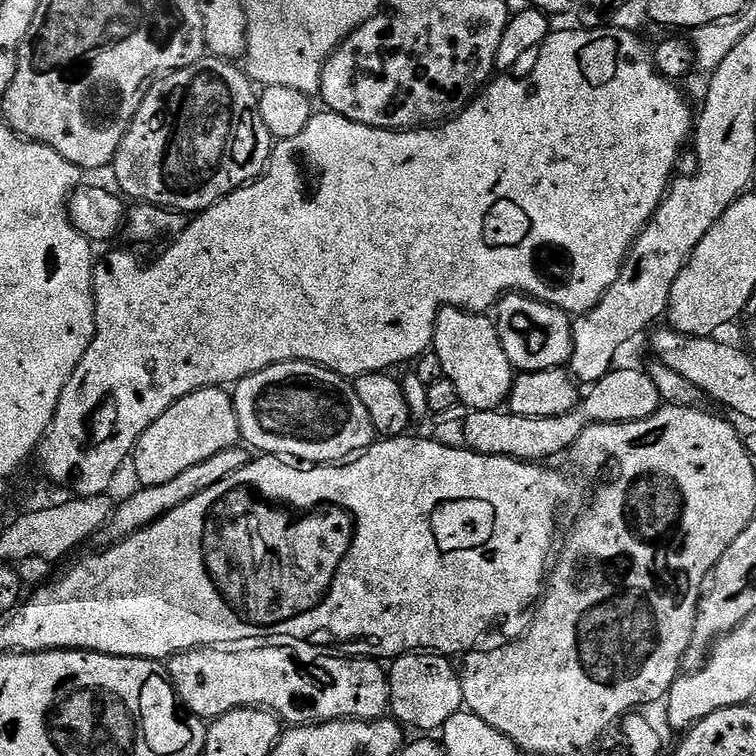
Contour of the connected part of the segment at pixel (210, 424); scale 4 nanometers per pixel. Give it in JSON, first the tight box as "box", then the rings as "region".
{"box":[130,387,240,487],"region":[[[223,387],[200,388],[194,394],[174,402],[174,406],[170,406],[170,410],[166,410],[166,414],[158,418],[158,422],[151,424],[141,434],[130,457],[130,468],[132,464],[137,478],[140,479],[139,483],[143,487],[162,486],[162,482],[170,482],[170,478],[182,474],[182,470],[190,470],[190,466],[195,466],[197,462],[206,462],[206,458],[218,454],[218,450],[237,447],[240,439],[239,422],[233,397]]]}

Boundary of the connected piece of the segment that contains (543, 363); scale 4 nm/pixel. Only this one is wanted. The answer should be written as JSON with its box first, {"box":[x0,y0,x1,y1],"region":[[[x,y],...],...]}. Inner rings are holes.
{"box":[494,292,572,372],"region":[[[510,292],[500,299],[494,312],[496,333],[510,358],[513,369],[520,372],[541,372],[564,368],[572,358],[572,325],[569,313],[555,308],[523,292]]]}

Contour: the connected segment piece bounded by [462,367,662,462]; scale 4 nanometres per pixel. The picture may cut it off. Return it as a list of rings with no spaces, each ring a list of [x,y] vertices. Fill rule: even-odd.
[[[620,368],[607,372],[602,379],[583,393],[574,410],[554,418],[522,418],[507,410],[469,411],[462,423],[463,443],[483,456],[505,456],[511,460],[525,462],[548,462],[551,456],[567,453],[578,442],[582,430],[592,424],[625,424],[650,418],[662,401],[658,386],[654,386],[651,375],[640,368]]]

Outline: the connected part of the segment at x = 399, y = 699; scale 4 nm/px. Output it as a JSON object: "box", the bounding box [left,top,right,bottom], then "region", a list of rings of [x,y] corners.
{"box":[387,654,464,734],"region":[[[405,654],[391,661],[392,668],[387,669],[390,712],[401,725],[417,728],[420,734],[432,734],[464,708],[460,672],[448,660],[444,654]]]}

